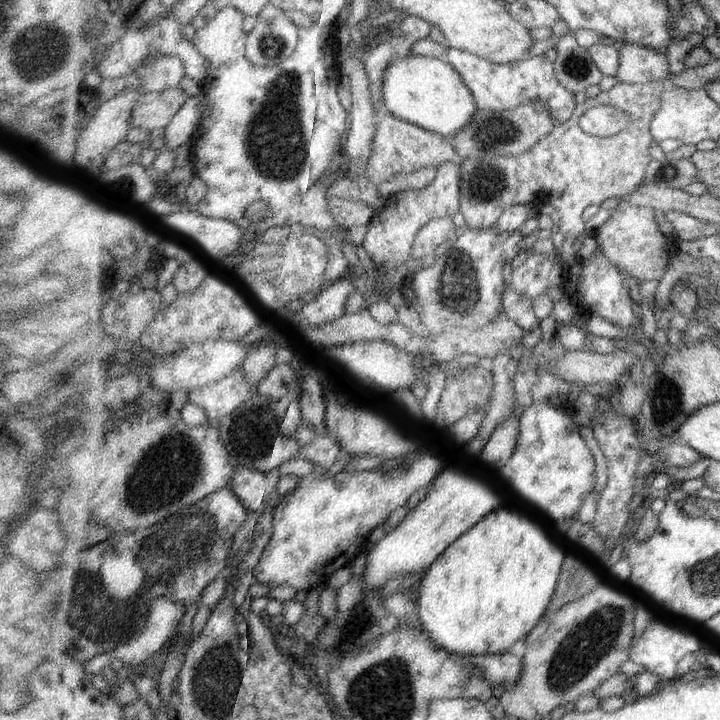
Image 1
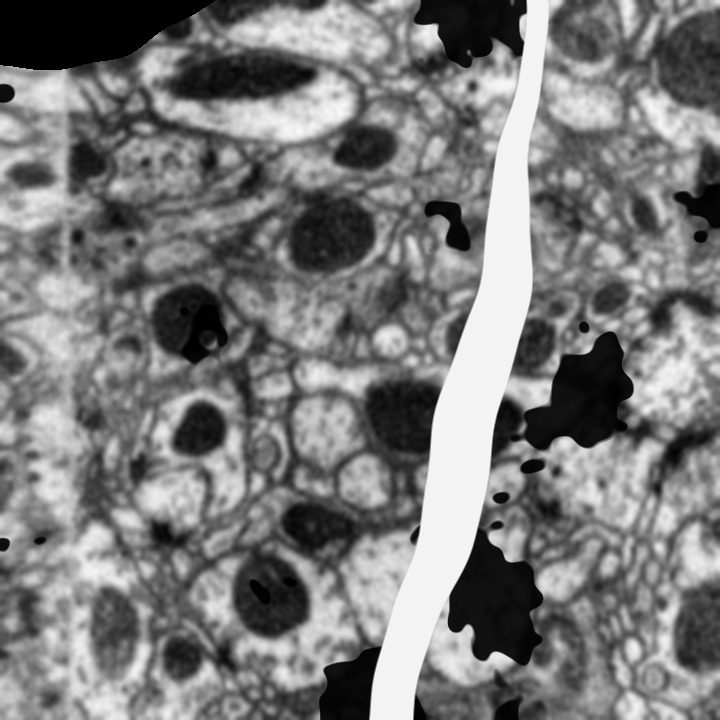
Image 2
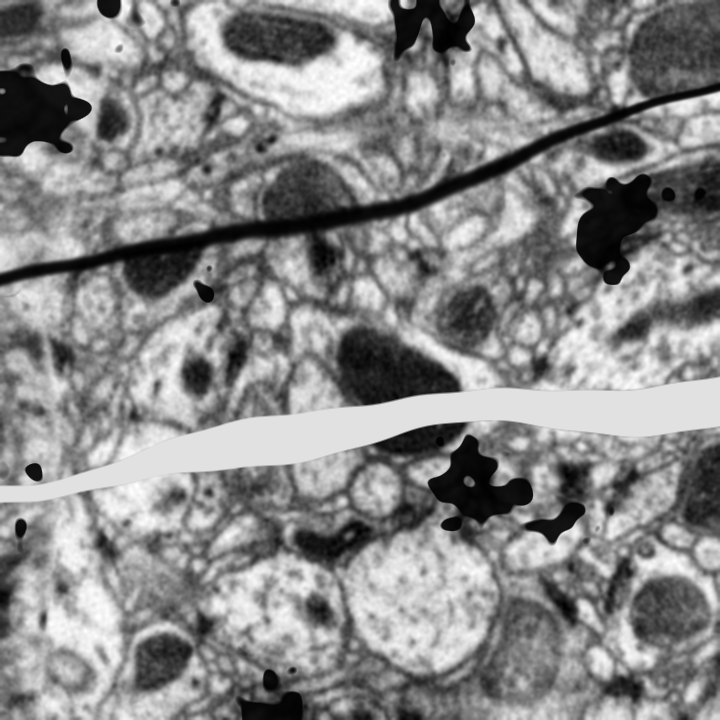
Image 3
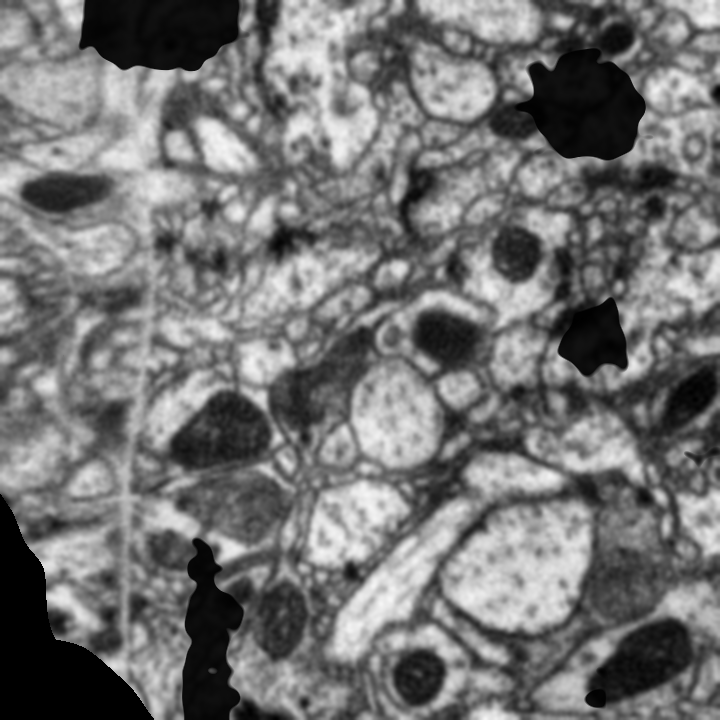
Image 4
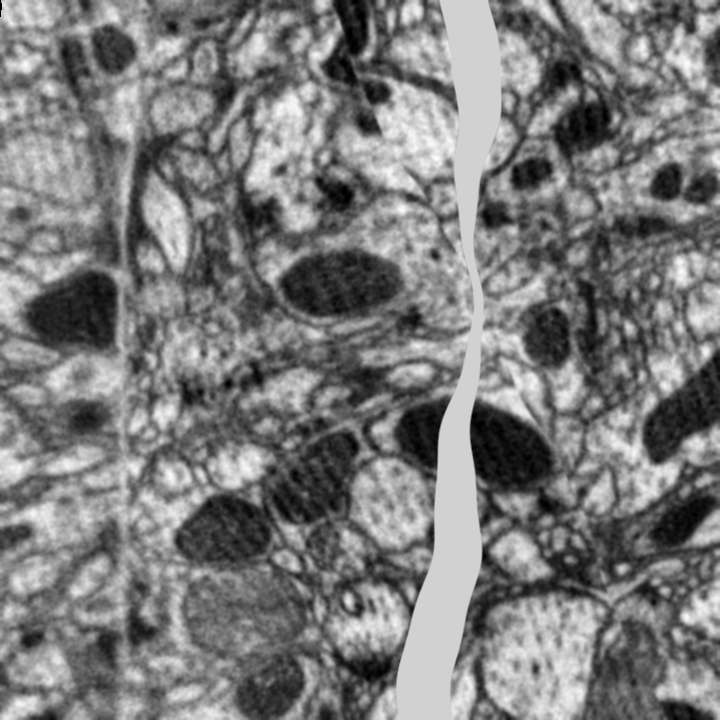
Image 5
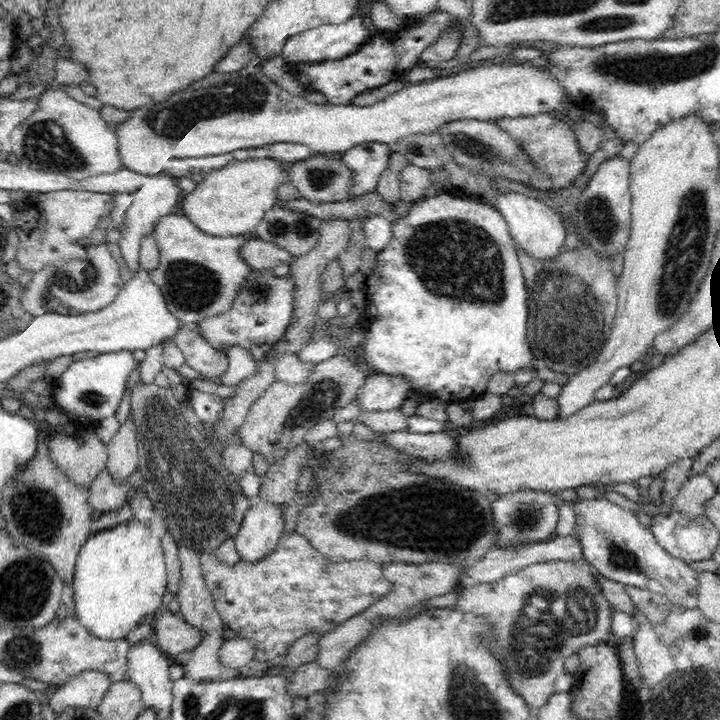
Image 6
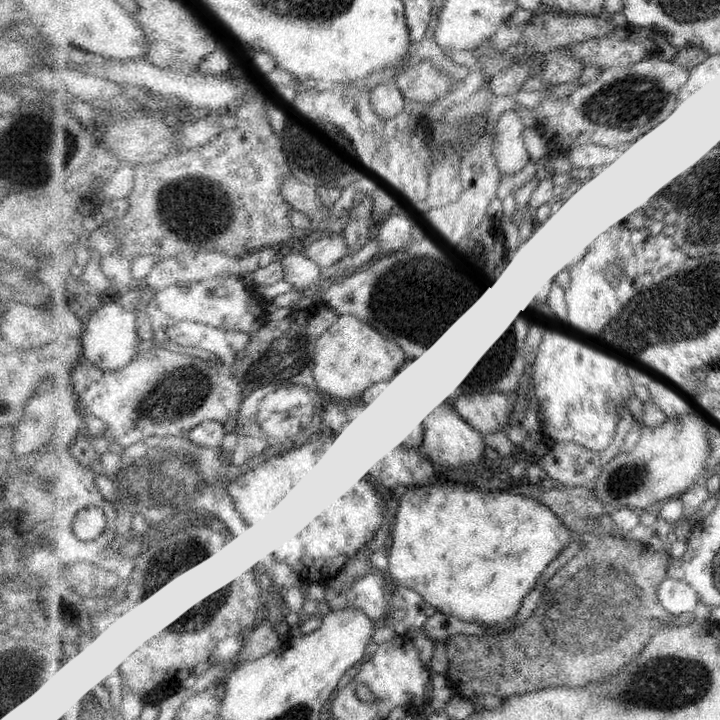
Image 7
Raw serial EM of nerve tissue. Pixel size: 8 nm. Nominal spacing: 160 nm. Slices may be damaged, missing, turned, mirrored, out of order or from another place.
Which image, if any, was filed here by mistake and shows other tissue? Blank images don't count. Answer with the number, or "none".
6

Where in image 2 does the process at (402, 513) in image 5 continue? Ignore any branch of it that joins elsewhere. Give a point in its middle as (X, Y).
(324, 429)

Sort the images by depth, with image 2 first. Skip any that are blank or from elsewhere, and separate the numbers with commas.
2, 3, 7, 5, 4, 1

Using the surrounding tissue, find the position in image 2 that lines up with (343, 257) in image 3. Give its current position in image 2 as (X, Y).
(359, 318)

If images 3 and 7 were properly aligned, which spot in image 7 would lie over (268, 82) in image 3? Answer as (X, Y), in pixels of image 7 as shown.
(271, 38)

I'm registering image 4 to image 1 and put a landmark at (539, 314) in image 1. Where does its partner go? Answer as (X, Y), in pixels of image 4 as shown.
(596, 291)

